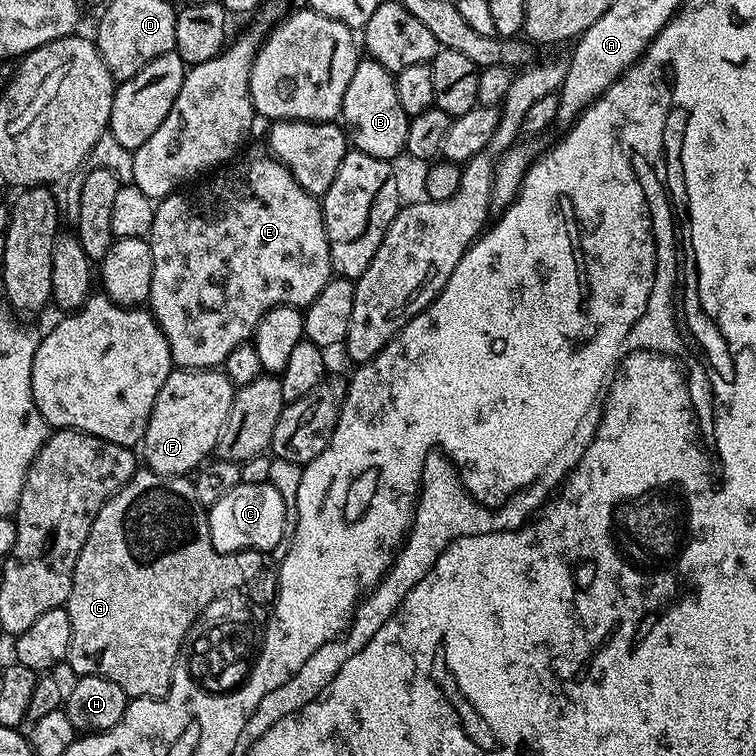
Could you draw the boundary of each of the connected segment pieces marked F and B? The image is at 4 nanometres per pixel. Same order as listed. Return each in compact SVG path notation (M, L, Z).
M182 368L173 370L166 382L162 382L162 390L158 390L148 425L144 431L142 460L146 463L147 471L157 472L163 476L188 476L195 473L200 463L209 455L213 455L215 446L220 441L220 431L224 428L226 418L232 409L234 385L223 371L197 370Z
M365 58L357 63L354 76L350 78L350 86L346 86L342 116L348 119L352 127L351 135L356 135L355 147L359 151L389 162L395 161L405 151L410 118L406 110L402 110L402 102L398 102L393 73L376 60Z

